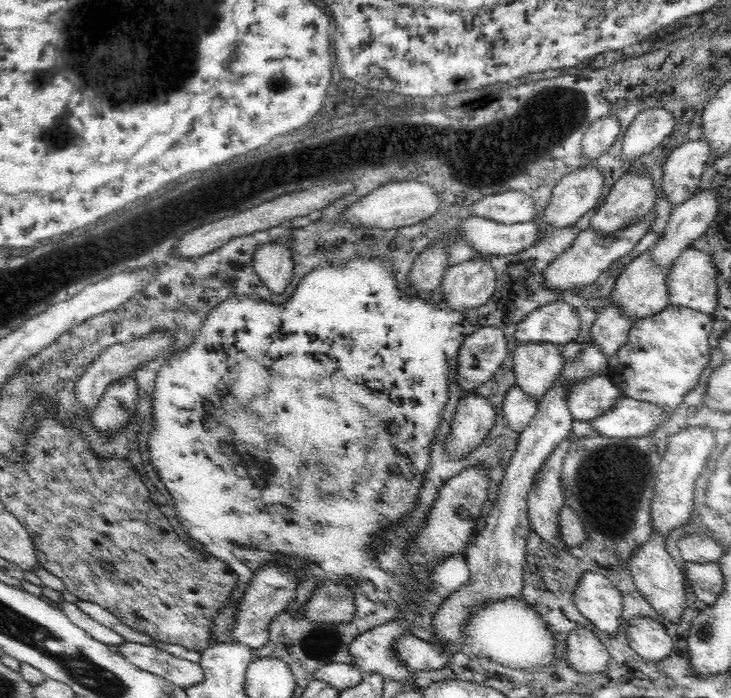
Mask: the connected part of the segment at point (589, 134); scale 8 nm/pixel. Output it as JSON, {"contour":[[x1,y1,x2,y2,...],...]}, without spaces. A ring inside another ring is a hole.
{"contour":[[608,115,596,119,582,134,580,157,584,157,588,162,594,162,612,146,616,136,618,136,618,119,615,116]]}

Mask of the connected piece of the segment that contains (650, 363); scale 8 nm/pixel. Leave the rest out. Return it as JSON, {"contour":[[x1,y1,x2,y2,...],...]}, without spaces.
{"contour":[[668,305,664,310,658,311,658,314,643,318,632,325,626,344,608,360,606,376,627,398,652,404,660,408,666,417,670,417,689,390,697,386,701,372,708,364,713,350,712,339,708,334,712,330,713,322,712,315,686,307]]}

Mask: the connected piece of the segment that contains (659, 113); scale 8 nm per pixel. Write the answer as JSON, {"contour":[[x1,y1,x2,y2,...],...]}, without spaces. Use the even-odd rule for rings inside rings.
{"contour":[[664,108,639,112,622,138,620,163,631,165,638,157,652,152,672,134,673,126,674,117]]}

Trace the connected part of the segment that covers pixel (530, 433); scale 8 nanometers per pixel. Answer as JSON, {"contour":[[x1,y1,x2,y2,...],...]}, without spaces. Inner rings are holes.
{"contour":[[554,384,548,392,544,394,540,404,537,404,536,415,532,418,528,426,518,433,518,442,516,442,515,452,510,457,508,466,504,468,502,480,498,484,498,492,496,492,496,500,490,508,487,515,484,528,480,528,474,538,471,540,468,548,464,552,464,557,469,566,471,577,468,585,462,586,462,590,452,593,447,601,444,601,439,609,433,614,434,632,438,636,438,645,443,648,444,652,448,652,454,656,456,652,461,652,462,644,462,622,466,620,466,616,470,616,470,610,476,608,478,604,482,604,484,600,498,600,498,598,506,598,506,596,519,597,523,589,524,567,526,562,526,545,528,535,532,532,530,518,527,507,527,494,530,492,531,484,536,476,539,466,548,458,549,454,559,444,560,440,568,434,574,422,566,403,567,390,563,384]]}

